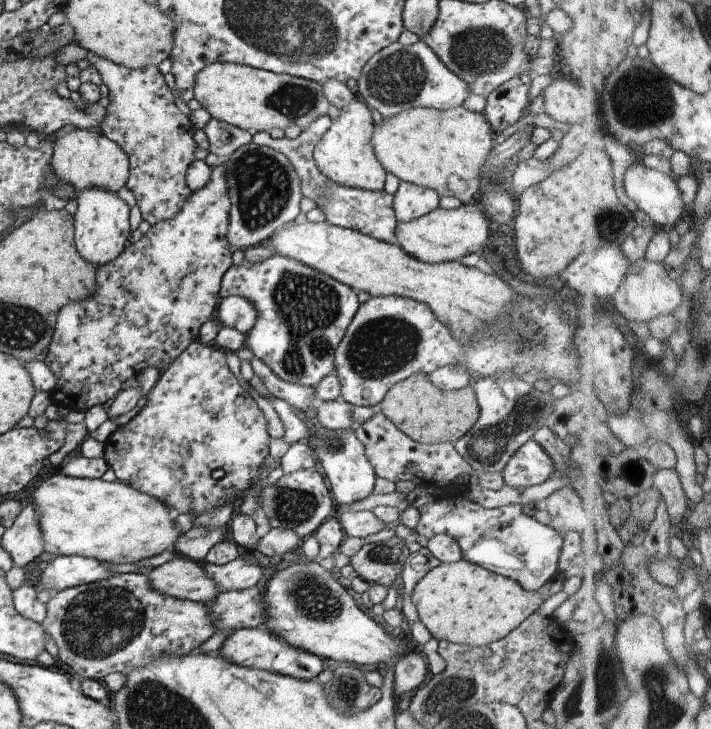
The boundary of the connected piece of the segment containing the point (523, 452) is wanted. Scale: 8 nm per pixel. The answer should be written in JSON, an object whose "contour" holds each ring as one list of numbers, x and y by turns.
{"contour":[[528,440,508,460,502,476,505,484,517,489,542,484,556,468,552,458,536,440]]}

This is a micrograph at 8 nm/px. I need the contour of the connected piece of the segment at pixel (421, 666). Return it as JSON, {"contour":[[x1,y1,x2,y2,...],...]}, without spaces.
{"contour":[[409,651,394,665,394,694,406,695,406,692,420,688,426,680,428,669,426,662,418,652]]}

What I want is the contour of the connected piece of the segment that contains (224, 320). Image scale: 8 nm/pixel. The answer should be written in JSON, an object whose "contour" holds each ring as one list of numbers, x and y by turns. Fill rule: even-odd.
{"contour":[[228,296,218,304,218,324,238,330,241,334,248,335,254,328,258,312,254,304,240,296]]}

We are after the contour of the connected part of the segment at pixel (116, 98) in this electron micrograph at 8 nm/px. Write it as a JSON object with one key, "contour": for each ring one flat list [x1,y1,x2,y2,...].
{"contour":[[92,56,92,65,110,91,110,104,99,132,118,144,129,159,126,188,132,191,142,219,154,225,172,220,193,191,186,184,186,172,194,162,197,147,189,117,176,106,165,76,156,66,130,69,106,58]]}

